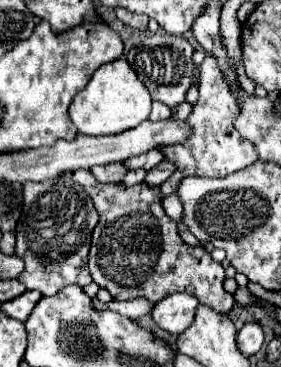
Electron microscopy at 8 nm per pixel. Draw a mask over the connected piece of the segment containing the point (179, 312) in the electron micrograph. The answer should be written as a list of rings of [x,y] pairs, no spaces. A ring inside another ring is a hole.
[[[171,294],[153,304],[151,318],[161,330],[169,334],[181,334],[185,328],[191,326],[197,306],[199,302],[193,296]]]

